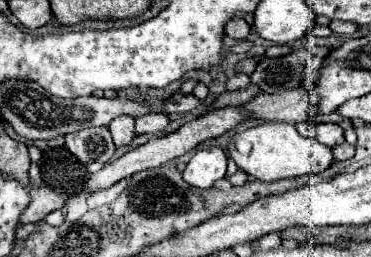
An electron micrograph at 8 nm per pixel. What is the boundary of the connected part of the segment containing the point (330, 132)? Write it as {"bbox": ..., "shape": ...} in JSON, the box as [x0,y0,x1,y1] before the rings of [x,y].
{"bbox":[317,124,345,148],"shape":[[[317,124],[317,140],[329,148],[339,146],[345,142],[343,128],[339,124]]]}

